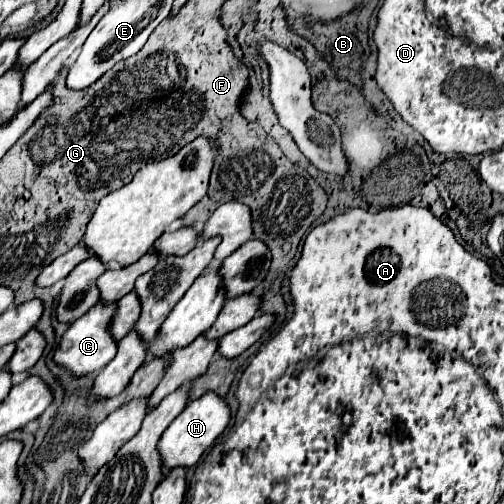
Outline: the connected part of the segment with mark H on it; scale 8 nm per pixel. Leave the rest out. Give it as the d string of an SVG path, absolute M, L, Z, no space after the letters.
M205 394L195 402L189 402L185 406L185 410L169 424L169 428L161 434L159 438L159 456L163 462L163 476L181 466L181 468L189 468L193 464L197 464L197 460L201 458L201 454L217 440L217 436L227 428L231 420L231 412L229 406L225 404L223 398L219 398L217 394Z

